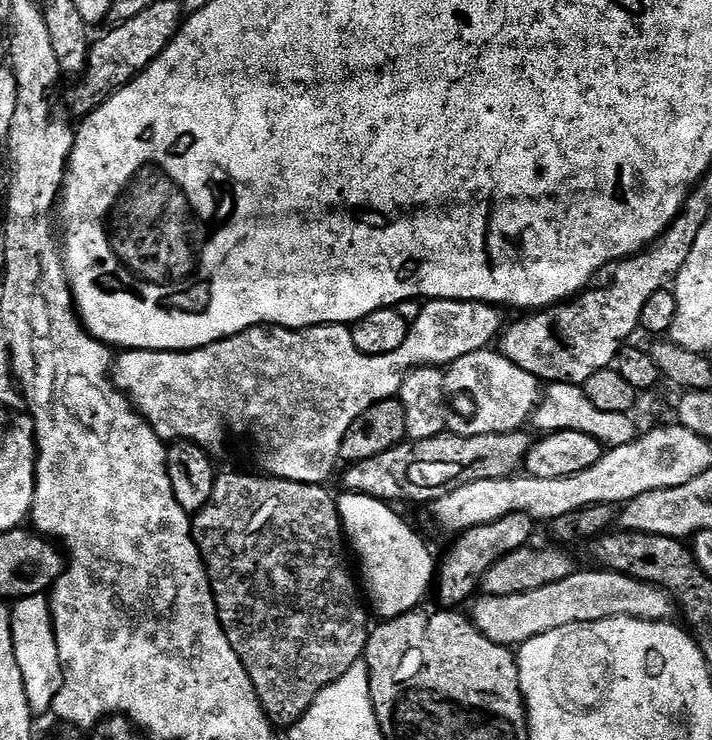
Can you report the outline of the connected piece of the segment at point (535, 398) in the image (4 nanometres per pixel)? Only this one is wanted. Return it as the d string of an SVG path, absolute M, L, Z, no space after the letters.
M491 347L474 350L474 354L466 354L447 365L444 388L452 407L448 431L459 436L521 431L531 421L532 411L539 406L542 395L540 377L522 370L522 366L514 366L510 358Z

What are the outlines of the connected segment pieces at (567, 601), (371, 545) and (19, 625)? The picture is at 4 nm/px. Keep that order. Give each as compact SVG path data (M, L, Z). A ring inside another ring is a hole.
M577 570L570 574L570 578L562 578L562 582L553 582L550 586L542 586L542 590L530 590L526 594L481 595L471 605L470 619L490 642L519 646L538 634L558 630L558 626L589 624L619 616L668 622L672 612L674 616L674 601L665 588L635 580L626 574L592 571L596 572Z
M344 492L336 501L336 509L340 511L340 521L344 527L347 543L350 545L354 556L354 551L356 551L356 556L360 559L358 576L362 581L367 603L375 615L376 612L380 615L381 621L393 620L402 614L406 614L412 608L421 607L423 600L420 599L427 592L430 592L434 584L434 560L432 564L431 550L424 545L423 538L392 508L395 507L391 503L353 492Z
M47 595L31 596L15 601L11 605L12 629L14 630L14 655L18 657L18 667L22 669L22 682L26 682L26 698L30 698L33 714L52 712L52 703L62 686L62 662L58 658L58 642L52 629L52 605Z

